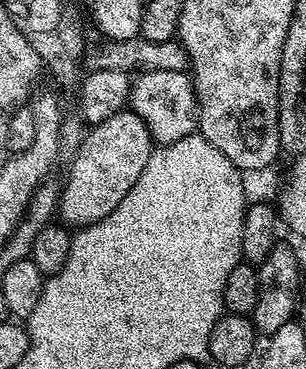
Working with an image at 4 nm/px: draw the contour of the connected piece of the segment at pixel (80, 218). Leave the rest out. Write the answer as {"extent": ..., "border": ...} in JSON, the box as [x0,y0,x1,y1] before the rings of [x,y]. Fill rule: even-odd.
{"extent":[58,108,153,228],"border":[[[130,108],[109,116],[109,120],[94,123],[88,129],[84,143],[77,150],[76,156],[71,162],[66,163],[67,176],[65,175],[65,185],[60,192],[58,217],[68,227],[82,228],[109,216],[109,212],[113,212],[113,208],[117,208],[117,204],[121,204],[121,200],[125,200],[129,188],[133,188],[133,184],[137,184],[137,176],[141,176],[141,172],[145,172],[145,164],[149,164],[152,149],[153,143],[149,128],[145,128],[141,116],[137,116]]]}

